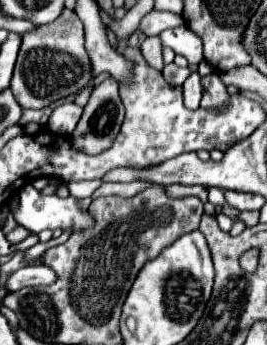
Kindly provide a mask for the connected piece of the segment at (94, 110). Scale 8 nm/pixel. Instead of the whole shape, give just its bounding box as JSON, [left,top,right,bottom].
[72,78,124,154]

